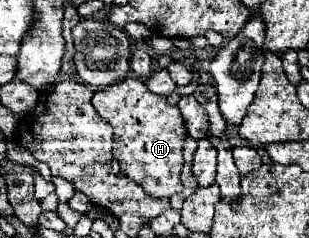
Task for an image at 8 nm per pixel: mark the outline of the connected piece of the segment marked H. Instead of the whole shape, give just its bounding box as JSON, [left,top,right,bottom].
[93,78,187,198]

